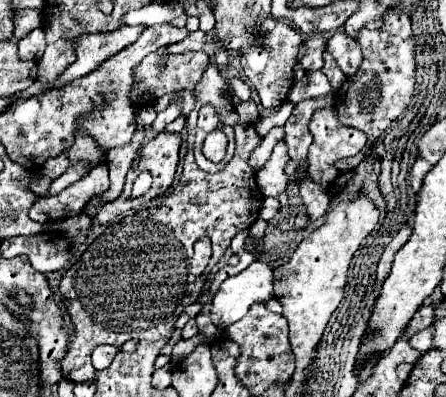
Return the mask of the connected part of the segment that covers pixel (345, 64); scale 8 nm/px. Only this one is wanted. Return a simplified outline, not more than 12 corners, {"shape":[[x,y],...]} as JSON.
{"shape":[[344,30],[330,36],[328,52],[346,76],[358,72],[362,52]]}

